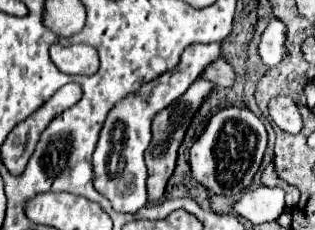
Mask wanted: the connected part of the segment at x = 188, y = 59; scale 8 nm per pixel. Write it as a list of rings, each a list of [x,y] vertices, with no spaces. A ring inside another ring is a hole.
[[[196,43],[190,45],[184,53],[176,69],[164,73],[156,81],[148,83],[140,93],[126,97],[112,109],[108,115],[104,129],[100,133],[100,141],[94,151],[94,187],[98,193],[110,199],[112,207],[120,213],[136,213],[146,205],[146,165],[144,151],[152,141],[150,123],[152,117],[166,109],[172,101],[176,101],[186,89],[204,73],[204,69],[220,57],[220,43]]]

